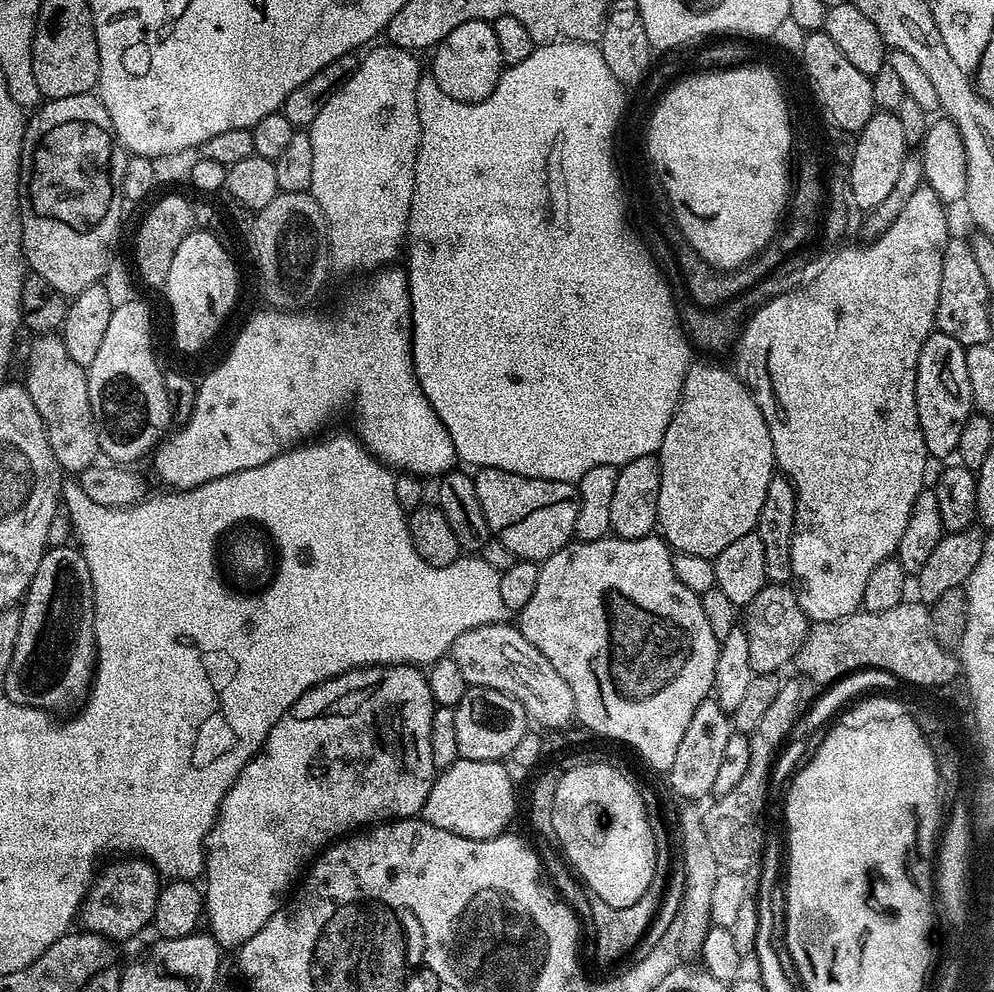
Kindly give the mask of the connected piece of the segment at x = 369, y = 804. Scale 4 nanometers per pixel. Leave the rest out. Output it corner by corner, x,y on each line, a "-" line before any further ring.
373,664
362,668
351,668
349,672
343,672
340,676
316,684
310,691
304,692
302,698
294,702
294,706
284,711
280,721
270,730
264,747
252,757
252,761
240,771
238,778
228,787
224,801
220,803
216,823
213,824
212,831
208,833
206,841
208,885
203,885
202,891
206,909
206,924
212,927
209,928
210,934
221,949
236,950
247,940
254,938
254,934
258,934
258,930
262,930
262,926
266,926
268,919
279,910
281,904
285,903
286,897
293,891
298,877
305,871
309,861
325,846
365,826
375,826
381,822
394,820
407,820
423,813
424,803
432,789
432,782
438,775
438,770
434,766
434,758
430,758
430,722
433,711
434,705
428,677
415,664

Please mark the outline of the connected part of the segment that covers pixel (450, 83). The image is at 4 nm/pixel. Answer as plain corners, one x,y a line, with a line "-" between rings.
471,20
452,28
450,34
446,34
446,38
436,45
431,56
430,75
436,79
438,86
442,86
442,90
455,100
467,104
484,100
500,81
502,63
499,44
489,21

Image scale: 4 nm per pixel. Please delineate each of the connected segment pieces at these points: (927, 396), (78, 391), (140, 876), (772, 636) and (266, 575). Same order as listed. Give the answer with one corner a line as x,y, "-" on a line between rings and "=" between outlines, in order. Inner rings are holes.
936,330
926,338
916,363
916,413
924,445
933,461
947,461
955,453
962,426
974,414
970,394
970,374
966,371
965,345
950,334
=
40,334
28,348
28,369
24,372
22,383
28,389
30,402
34,402
34,410
38,410
38,418
42,418
42,426
46,430
46,438
50,442
50,450
54,450
54,458
61,469
68,474
78,474
86,470
86,466
97,463
101,455
100,434
88,393
88,374
85,368
78,366
70,354
66,354
63,339
56,334
=
116,858
113,864
99,869
92,881
83,904
80,905
78,920
87,931
97,932
113,942
128,940
135,932
151,925
154,906
162,887
162,877
143,858
-
104,868
104,869
103,869
=
769,583
743,609
742,626
746,630
746,642
750,642
750,666
755,675
761,676
779,673
779,668
784,668
787,664
789,667
795,661
796,651
800,649
802,642
808,636
810,621
791,587
=
240,516
212,536
212,572
216,572
220,588
228,596
236,596
236,600
260,600
260,596
268,596
276,588
276,580
280,580
280,568
284,568
284,548
280,548
276,532
260,516

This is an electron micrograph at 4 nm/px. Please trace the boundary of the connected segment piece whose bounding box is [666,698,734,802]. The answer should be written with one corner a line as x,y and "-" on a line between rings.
715,698
702,701
698,710
694,710
694,718
690,718
690,726
686,726
686,734
682,734
682,743
674,754
674,766
670,766
666,773
674,795
681,796
684,802
700,802
703,796
712,796
714,781
718,779
718,769
726,751
726,742
730,742
733,734
729,713
718,706

